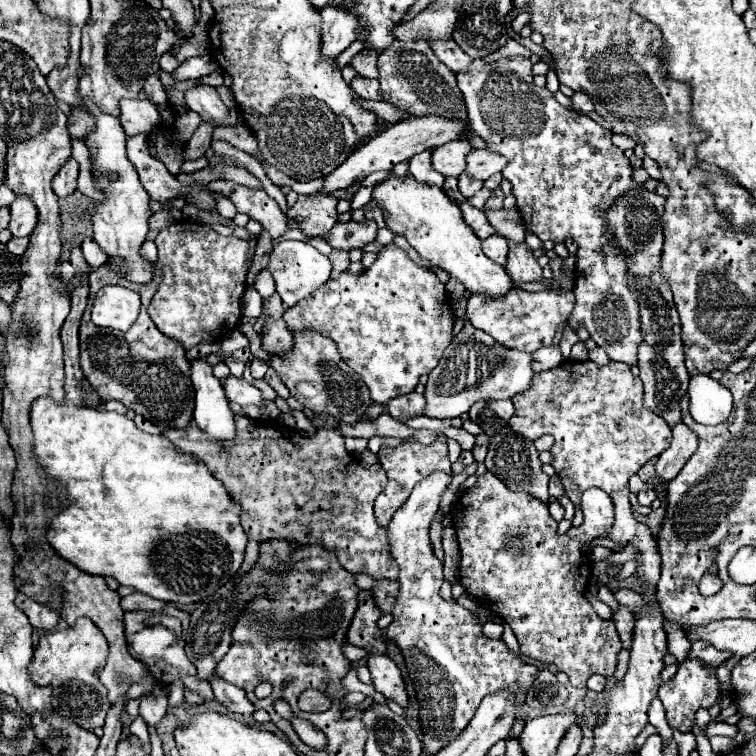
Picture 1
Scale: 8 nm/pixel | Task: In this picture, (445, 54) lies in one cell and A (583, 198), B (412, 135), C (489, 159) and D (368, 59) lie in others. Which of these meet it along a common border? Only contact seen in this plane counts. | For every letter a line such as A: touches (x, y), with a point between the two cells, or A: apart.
A: touches (465, 70)
B: apart
C: apart
D: apart

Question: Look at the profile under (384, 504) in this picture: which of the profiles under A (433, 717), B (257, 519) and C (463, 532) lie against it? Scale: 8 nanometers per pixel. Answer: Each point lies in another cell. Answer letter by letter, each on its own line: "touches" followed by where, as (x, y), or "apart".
A: touches (413, 488)
B: touches (379, 493)
C: apart

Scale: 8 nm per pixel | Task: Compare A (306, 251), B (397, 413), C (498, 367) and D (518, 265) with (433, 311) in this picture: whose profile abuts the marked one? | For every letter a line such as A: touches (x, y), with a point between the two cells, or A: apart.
A: touches (308, 295)
B: touches (399, 395)
C: touches (442, 355)
D: apart

